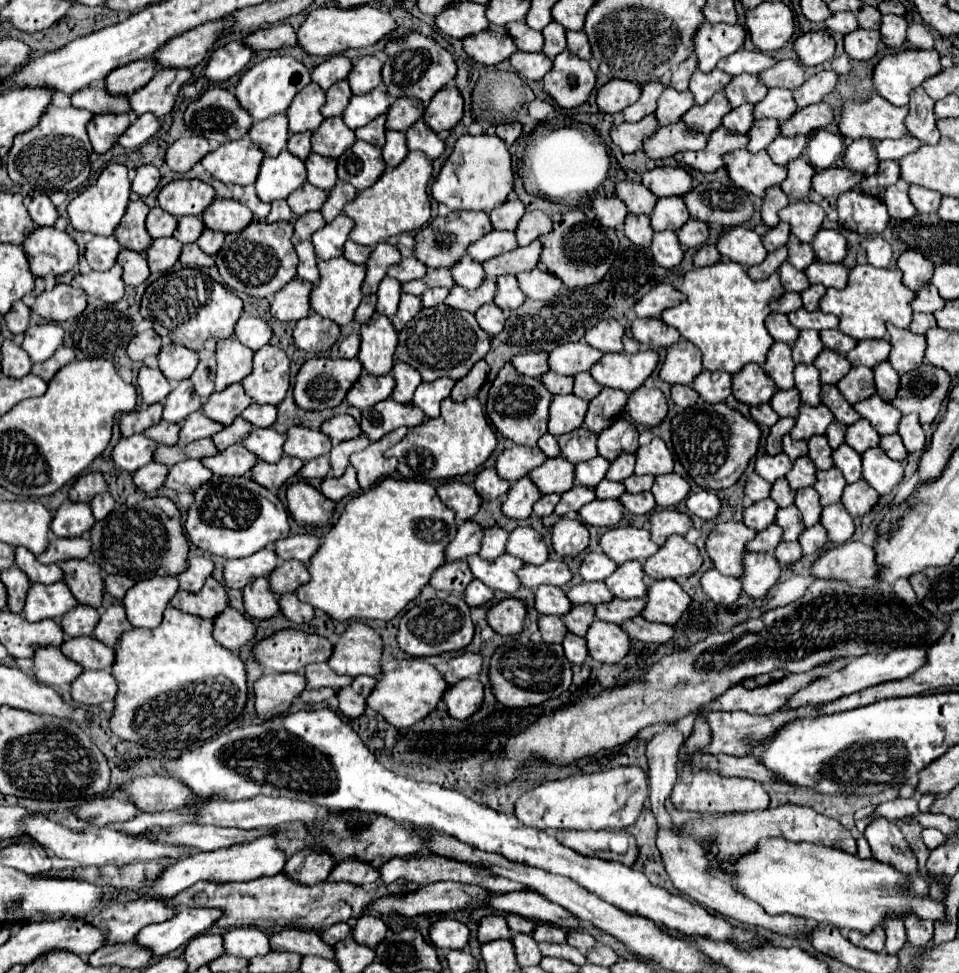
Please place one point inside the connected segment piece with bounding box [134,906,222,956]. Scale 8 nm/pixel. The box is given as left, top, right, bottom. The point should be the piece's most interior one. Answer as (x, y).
(188, 923)

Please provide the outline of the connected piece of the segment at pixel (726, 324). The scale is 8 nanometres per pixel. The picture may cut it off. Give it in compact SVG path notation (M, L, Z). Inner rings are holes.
M720 260L720 264L686 272L676 290L686 298L678 306L664 310L662 320L700 348L704 370L736 374L748 362L762 364L766 360L766 352L774 340L764 328L764 318L770 314L770 300L784 294L778 274L754 282L740 264Z

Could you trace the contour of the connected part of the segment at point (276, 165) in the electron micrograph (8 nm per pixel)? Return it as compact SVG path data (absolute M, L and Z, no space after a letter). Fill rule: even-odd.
M288 150L280 156L266 156L256 178L256 194L262 202L274 202L286 198L290 192L298 190L306 182L306 168L300 158Z

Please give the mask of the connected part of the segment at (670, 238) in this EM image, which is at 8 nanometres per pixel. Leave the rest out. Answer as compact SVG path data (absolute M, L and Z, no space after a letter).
M654 232L652 256L662 268L674 268L682 260L682 248L674 232Z

